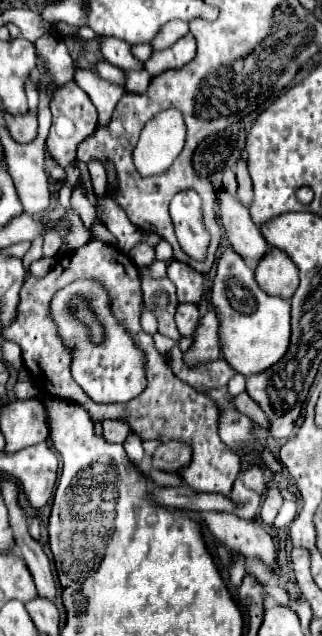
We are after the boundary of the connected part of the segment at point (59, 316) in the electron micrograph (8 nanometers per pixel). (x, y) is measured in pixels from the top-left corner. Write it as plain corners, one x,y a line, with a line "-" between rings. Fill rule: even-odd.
78,279
74,283
68,283
64,289
60,289
50,301
50,319
56,325
56,331
64,347
72,353
72,377
91,399
97,403
126,403
144,391
146,355
136,345
128,329
124,329
122,323
114,317
110,295
100,285
100,281
-
76,291
88,291
88,295
92,295
96,313
100,315
100,319
104,319
104,325
108,327
108,335
104,343
100,343
100,347
92,347
87,327
80,323
73,314
73,310
70,310
69,303
76,296

